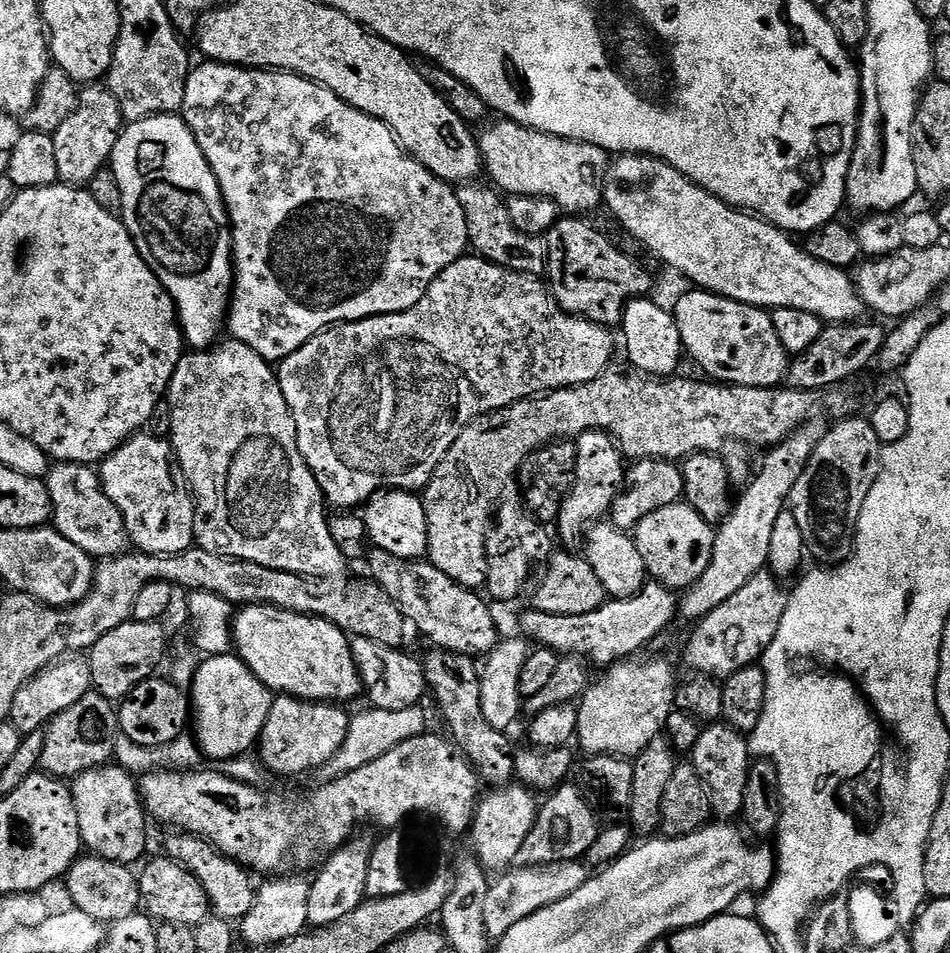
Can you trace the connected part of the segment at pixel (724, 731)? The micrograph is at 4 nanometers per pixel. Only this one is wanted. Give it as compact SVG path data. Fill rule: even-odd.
M713 722L701 731L690 753L690 763L698 770L708 792L712 816L724 822L737 819L742 810L742 794L746 794L746 778L750 767L748 742L743 732L723 722Z

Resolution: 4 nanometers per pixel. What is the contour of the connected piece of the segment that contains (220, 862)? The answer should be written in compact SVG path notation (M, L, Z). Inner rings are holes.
M179 830L171 834L173 836L165 842L163 851L171 860L177 860L182 867L190 870L194 878L204 883L204 889L208 892L215 915L229 922L239 922L246 914L250 914L258 891L257 881L252 881L253 873L237 860L231 860L219 848L214 847L208 840L203 840L201 836Z

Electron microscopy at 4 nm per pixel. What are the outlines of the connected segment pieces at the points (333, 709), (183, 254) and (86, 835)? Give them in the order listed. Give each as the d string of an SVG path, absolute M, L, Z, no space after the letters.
M277 695L270 706L266 726L258 741L258 760L265 769L282 776L315 773L328 764L346 742L352 716L336 702L300 700L297 696Z
M183 115L151 116L145 120L131 121L121 131L114 146L110 167L114 178L118 178L118 187L122 189L124 225L142 258L150 270L154 270L176 304L180 331L184 334L187 347L192 350L213 347L221 339L220 331L225 331L226 317L232 302L232 226L228 223L228 211L218 186L218 178L214 178L214 170L210 170L210 162L206 162Z
M109 762L101 768L91 768L75 777L70 787L74 810L78 810L81 845L91 855L101 856L110 862L139 865L145 859L144 851L148 848L150 817L144 807L144 801L140 798L137 777L127 768Z

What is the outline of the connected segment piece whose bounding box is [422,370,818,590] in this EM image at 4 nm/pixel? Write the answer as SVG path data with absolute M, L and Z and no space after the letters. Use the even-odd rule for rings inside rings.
M609 370L604 372L598 378L594 378L585 384L579 384L573 388L557 388L551 392L543 393L539 396L533 396L526 400L519 400L516 404L511 404L508 408L499 408L496 412L490 412L487 416L479 416L477 420L466 426L466 430L462 430L462 434L454 442L454 446L450 446L450 450L446 454L446 458L438 466L438 470L430 478L430 482L422 489L422 499L424 509L426 510L426 518L428 519L428 555L427 559L438 570L442 570L442 574L446 574L446 578L454 578L454 582L458 582L463 588L471 588L480 590L487 585L487 540L488 532L493 525L494 517L497 513L498 505L501 503L502 497L505 495L504 487L508 483L513 483L514 477L519 473L520 467L524 464L525 458L532 452L537 452L544 445L552 443L554 440L566 440L575 438L589 432L590 430L598 430L606 432L620 451L624 453L629 461L638 460L670 460L673 462L683 462L688 456L696 453L719 453L723 444L728 444L731 440L737 440L740 444L749 444L752 448L760 448L759 450L767 450L773 448L775 444L780 444L787 436L794 434L794 430L798 430L807 420L817 411L816 399L817 393L801 392L799 388L791 386L777 386L775 388L751 388L750 386L731 386L721 384L719 382L704 382L708 384L699 384L696 380L676 380L677 378L649 378L635 370L627 370L628 372L615 372Z

